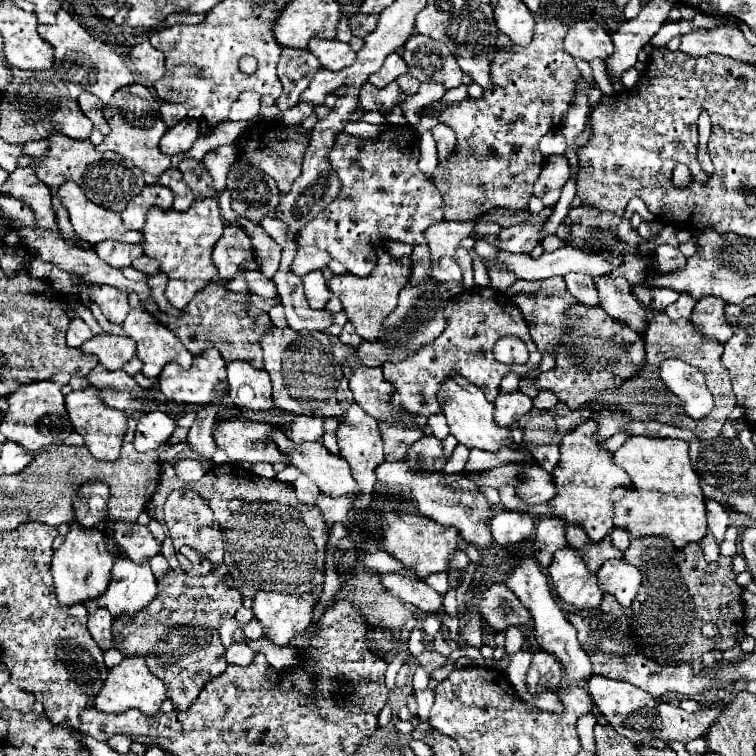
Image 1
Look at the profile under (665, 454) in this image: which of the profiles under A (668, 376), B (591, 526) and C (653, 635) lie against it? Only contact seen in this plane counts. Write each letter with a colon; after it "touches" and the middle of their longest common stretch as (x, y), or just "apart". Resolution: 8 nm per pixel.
A: apart
B: touches (618, 487)
C: touches (665, 539)

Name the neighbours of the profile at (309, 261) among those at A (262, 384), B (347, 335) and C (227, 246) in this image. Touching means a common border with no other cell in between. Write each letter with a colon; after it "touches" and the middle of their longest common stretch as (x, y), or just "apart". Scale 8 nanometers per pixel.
A: apart
B: apart
C: apart

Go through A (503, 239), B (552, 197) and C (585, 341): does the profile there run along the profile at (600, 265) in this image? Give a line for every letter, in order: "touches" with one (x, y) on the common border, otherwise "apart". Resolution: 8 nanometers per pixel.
A: touches (514, 253)
B: apart
C: apart

